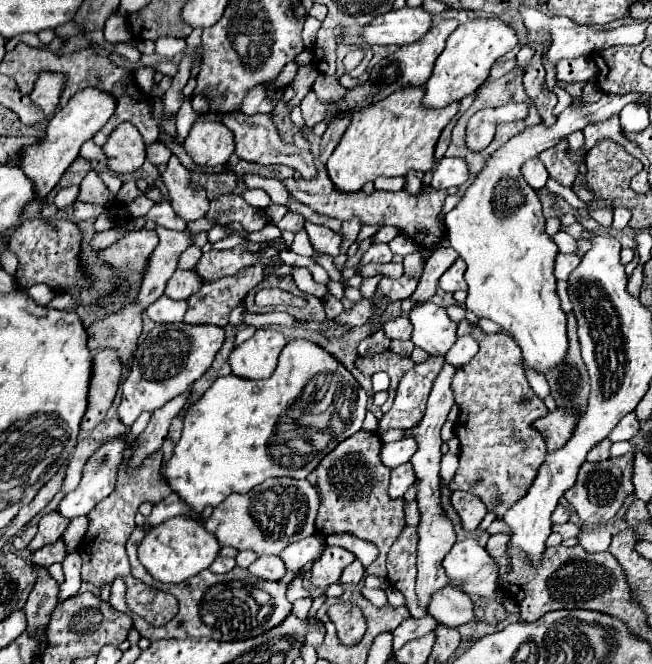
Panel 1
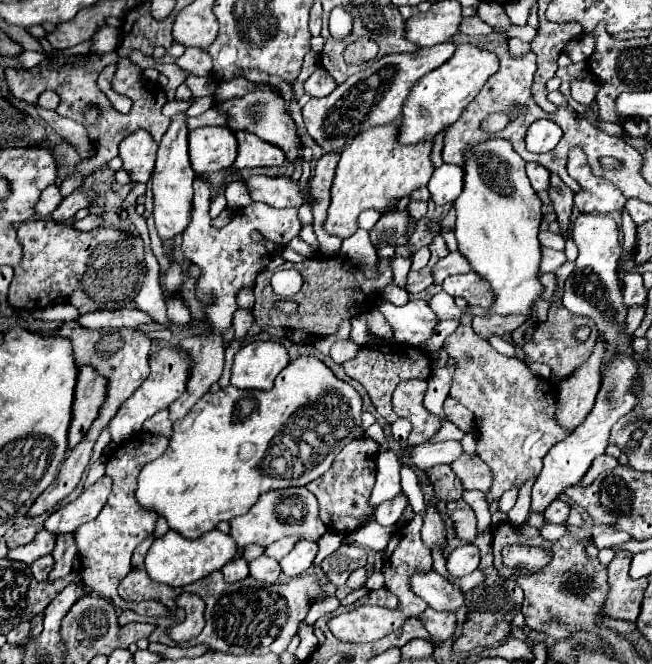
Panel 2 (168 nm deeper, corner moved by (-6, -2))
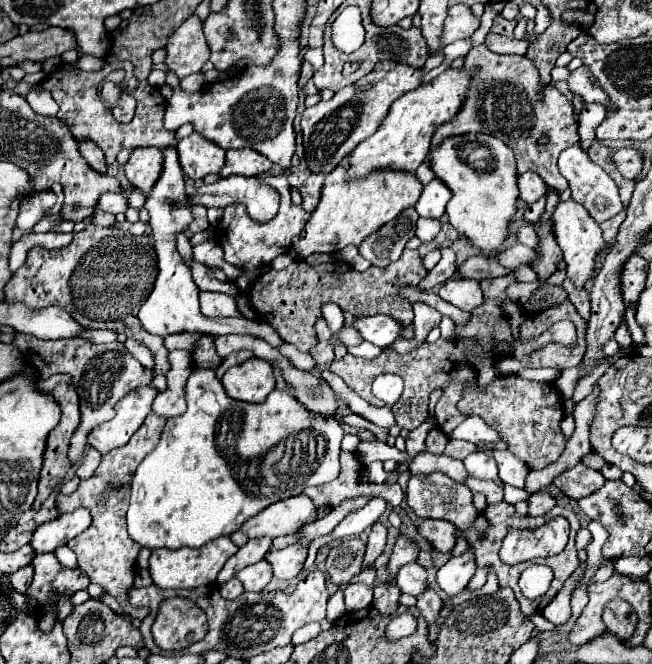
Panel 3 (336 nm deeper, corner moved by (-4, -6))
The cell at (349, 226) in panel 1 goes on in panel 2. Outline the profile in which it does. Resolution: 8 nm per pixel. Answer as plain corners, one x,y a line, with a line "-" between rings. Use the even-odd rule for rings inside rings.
389,122
385,126
375,126
357,134
341,152
337,172
331,186
331,206
325,220
325,230
329,234
349,238
357,232
357,216
363,210
375,208
379,212
387,210
393,200
409,196
415,188
427,186
435,166
431,162
433,144
411,144
401,146
399,140
399,122

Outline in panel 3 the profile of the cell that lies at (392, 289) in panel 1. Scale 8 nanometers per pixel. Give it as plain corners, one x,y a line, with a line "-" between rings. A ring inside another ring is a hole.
443,248
443,258
439,260
439,264
427,274
427,278
421,282
421,290
433,290
437,286
441,286
443,282
447,282
455,272
457,272
457,266
455,266
455,252
451,248

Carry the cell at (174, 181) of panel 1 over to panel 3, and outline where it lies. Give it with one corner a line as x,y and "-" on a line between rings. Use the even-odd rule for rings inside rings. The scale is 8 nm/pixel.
265,176
265,184
277,188
281,194
281,206
277,216
267,222
267,224
257,224
249,218
247,210
243,204
231,204
223,208
223,218
219,224
219,242
225,250
225,262
235,264
235,266
261,266
261,262
273,262
277,256
289,252
291,240
301,234
305,222
309,220
309,214
301,210
301,206
291,204
291,186
285,176

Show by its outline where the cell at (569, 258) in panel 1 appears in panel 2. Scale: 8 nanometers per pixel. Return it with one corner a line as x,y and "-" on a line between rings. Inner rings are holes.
543,248
543,262
541,262
543,272
557,272
565,262
567,262
565,252
555,252
551,248

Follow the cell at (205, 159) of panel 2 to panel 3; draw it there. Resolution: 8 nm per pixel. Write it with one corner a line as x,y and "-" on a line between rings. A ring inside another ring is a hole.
191,132
177,142
177,154
183,172
191,180
199,180
211,172
219,172
225,164
225,152
213,142
199,138
197,132

